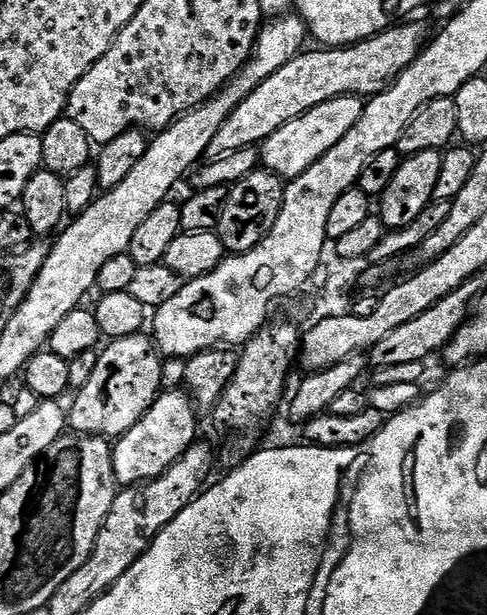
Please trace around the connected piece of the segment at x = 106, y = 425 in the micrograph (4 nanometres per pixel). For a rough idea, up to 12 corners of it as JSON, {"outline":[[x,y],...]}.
{"outline":[[147,335],[100,352],[67,409],[81,436],[119,438],[162,391]]}

